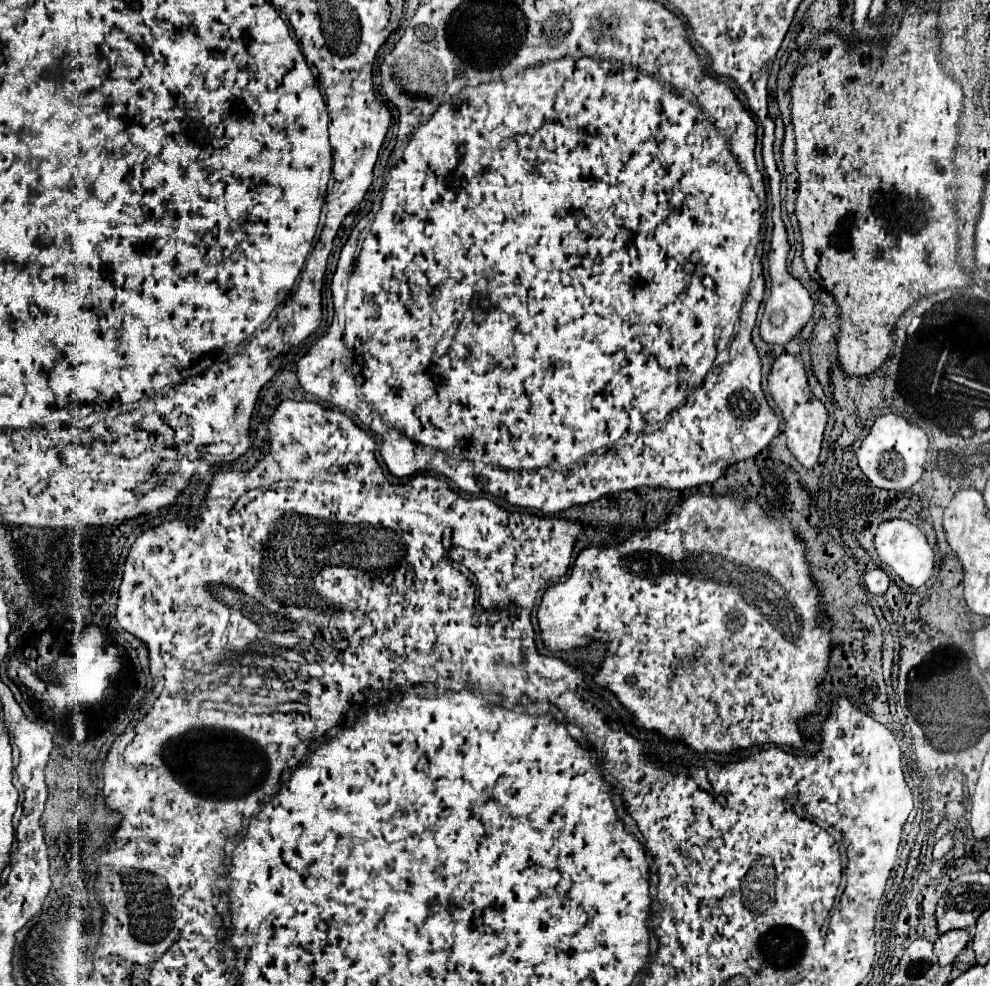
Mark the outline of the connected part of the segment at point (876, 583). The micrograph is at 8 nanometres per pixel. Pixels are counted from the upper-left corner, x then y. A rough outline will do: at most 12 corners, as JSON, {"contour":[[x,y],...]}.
{"contour":[[881,568],[865,574],[871,594],[885,594],[889,576]]}

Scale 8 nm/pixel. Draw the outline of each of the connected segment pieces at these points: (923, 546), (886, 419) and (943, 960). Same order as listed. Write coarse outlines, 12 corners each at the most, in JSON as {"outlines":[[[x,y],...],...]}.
{"outlines":[[[907,520],[881,522],[881,564],[911,588],[933,574],[933,550]],[[879,416],[857,450],[865,476],[907,490],[923,472],[927,436]],[[967,930],[941,934],[933,952],[943,966],[967,946]]]}

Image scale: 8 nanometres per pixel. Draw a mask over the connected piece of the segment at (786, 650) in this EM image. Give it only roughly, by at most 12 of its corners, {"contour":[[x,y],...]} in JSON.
{"contour":[[691,496],[585,548],[551,652],[696,753],[803,748],[831,636],[805,546]]}

